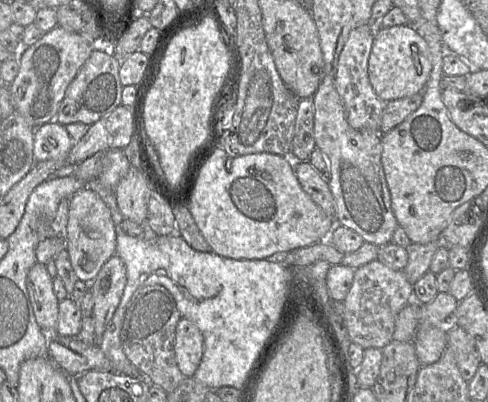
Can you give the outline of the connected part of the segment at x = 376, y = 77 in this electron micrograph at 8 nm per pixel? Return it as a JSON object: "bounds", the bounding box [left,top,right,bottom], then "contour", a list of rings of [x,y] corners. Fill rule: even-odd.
{"bounds":[368,24,431,102],"contour":[[[411,24],[392,27],[375,25],[375,36],[368,59],[369,82],[375,94],[384,102],[409,97],[426,86],[431,72],[431,57],[427,43]]]}

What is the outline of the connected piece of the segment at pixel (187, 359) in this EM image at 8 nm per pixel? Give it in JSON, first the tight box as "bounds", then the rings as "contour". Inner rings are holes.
{"bounds":[174,318,204,377],"contour":[[[181,318],[176,326],[174,350],[181,373],[185,377],[193,377],[204,352],[203,336],[200,330],[186,318]]]}

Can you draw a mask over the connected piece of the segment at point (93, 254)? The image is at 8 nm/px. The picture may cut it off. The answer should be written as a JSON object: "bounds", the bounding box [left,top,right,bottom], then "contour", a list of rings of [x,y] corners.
{"bounds":[66,187,116,283],"contour":[[[83,187],[70,197],[66,227],[67,251],[72,268],[79,280],[91,283],[102,266],[116,253],[116,227],[109,208],[88,187]]]}

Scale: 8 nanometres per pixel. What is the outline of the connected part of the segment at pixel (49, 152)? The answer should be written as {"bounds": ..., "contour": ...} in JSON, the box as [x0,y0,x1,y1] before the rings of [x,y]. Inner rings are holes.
{"bounds":[33,120,74,162],"contour":[[[52,120],[34,130],[33,155],[36,162],[66,160],[74,143],[65,126]]]}

